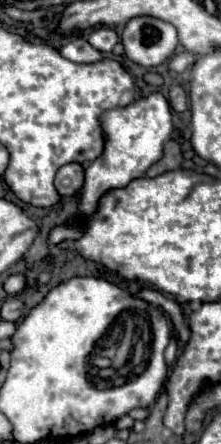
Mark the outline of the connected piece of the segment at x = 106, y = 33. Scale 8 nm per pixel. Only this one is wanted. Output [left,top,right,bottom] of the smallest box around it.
[88,28,118,52]

